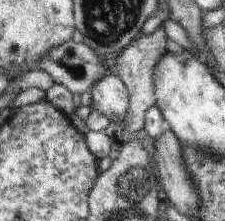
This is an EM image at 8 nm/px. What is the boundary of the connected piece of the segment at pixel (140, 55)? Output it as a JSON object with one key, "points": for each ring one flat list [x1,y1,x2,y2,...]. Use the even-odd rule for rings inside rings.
{"points":[[158,28,149,36,140,34,133,42,129,43,122,52,111,60,113,70,121,77,129,93,129,110,125,116,124,130,139,132,144,128,145,112,155,105,155,84,153,84,153,70,157,62,167,54,167,36,163,28]]}

